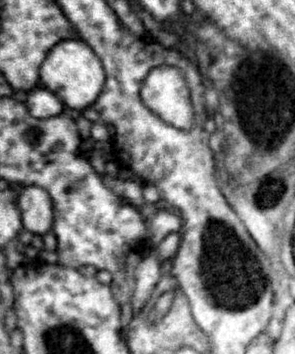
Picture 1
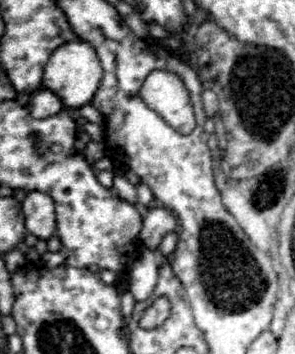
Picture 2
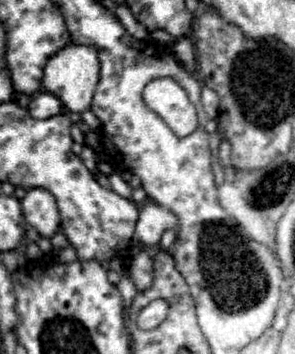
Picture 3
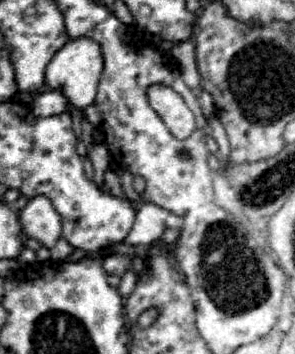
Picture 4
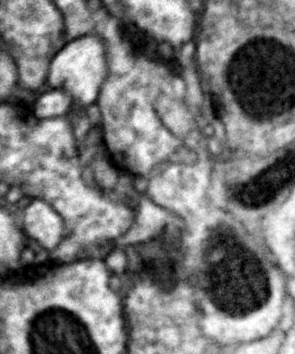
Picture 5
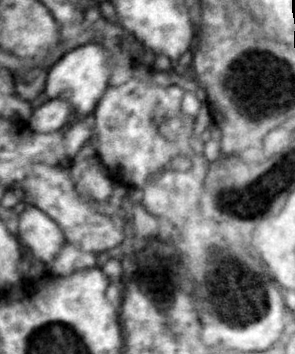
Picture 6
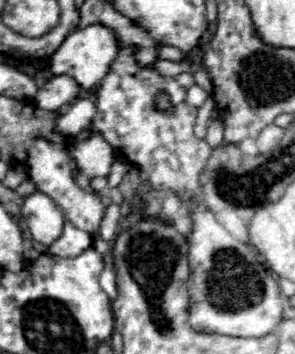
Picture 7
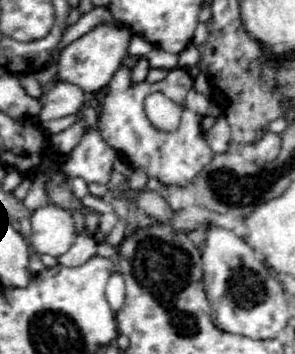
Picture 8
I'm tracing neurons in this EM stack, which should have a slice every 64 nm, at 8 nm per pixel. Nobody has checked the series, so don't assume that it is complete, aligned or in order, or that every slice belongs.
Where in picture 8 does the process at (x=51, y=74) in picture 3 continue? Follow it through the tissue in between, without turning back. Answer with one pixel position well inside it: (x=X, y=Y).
(x=91, y=62)

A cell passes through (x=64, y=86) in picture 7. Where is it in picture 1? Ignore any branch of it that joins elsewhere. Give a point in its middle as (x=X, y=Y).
(x=42, y=105)

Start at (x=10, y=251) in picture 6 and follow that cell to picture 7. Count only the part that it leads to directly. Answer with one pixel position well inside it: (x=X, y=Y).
(x=0, y=237)

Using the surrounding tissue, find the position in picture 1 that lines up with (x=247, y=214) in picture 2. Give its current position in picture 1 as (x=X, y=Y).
(x=249, y=212)

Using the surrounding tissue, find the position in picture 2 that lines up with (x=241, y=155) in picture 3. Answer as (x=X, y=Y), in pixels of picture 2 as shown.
(x=240, y=156)

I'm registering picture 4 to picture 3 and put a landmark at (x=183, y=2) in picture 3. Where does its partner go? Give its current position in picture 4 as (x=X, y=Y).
(x=182, y=4)

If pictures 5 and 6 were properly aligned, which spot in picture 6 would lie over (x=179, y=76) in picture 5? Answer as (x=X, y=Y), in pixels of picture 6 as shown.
(x=176, y=85)

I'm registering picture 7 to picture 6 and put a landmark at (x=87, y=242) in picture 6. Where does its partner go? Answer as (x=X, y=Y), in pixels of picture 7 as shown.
(x=82, y=222)

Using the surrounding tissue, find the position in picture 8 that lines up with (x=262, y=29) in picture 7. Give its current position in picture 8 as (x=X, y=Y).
(x=261, y=18)

